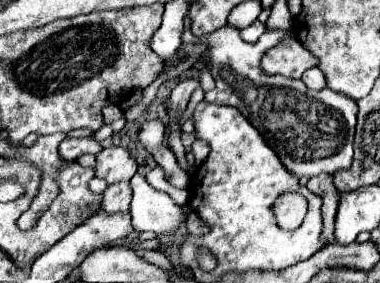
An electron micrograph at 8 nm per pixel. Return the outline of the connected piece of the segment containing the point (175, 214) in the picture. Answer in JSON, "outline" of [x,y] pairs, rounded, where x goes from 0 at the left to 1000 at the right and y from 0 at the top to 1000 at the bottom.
{"outline":[[[355,615],[339,650],[350,671],[345,770],[361,820],[461,820],[471,806],[471,784],[492,770],[497,735],[461,721],[434,678],[397,664],[382,643],[382,622]]]}

